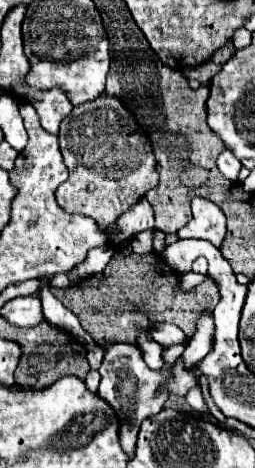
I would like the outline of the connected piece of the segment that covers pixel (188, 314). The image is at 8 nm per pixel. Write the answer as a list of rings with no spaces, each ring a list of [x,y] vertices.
[[[116,253],[110,263],[104,267],[102,273],[84,279],[68,289],[52,289],[56,299],[62,301],[82,323],[82,327],[94,337],[98,347],[106,349],[110,343],[134,343],[138,325],[148,327],[154,323],[174,323],[192,337],[196,331],[196,319],[202,309],[214,309],[218,303],[218,287],[212,277],[206,277],[196,289],[190,293],[180,291],[178,275],[174,269],[160,269],[154,273],[154,267],[168,267],[168,265],[154,265],[164,263],[158,253],[148,255],[120,255]]]

